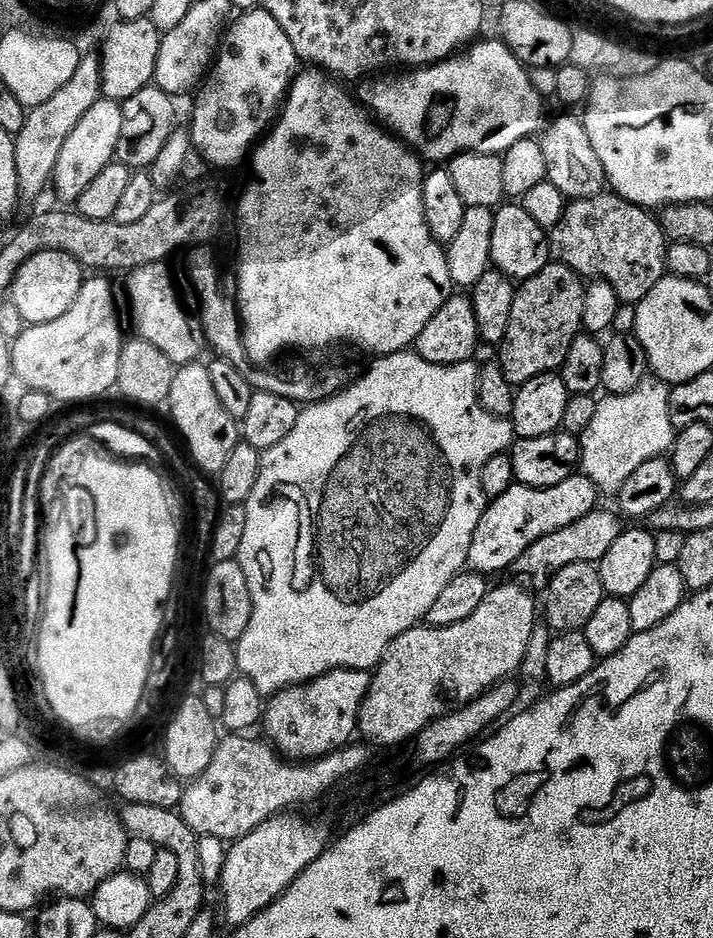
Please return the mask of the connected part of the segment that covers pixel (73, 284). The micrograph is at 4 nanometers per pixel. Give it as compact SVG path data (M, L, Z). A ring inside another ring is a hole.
M41 250L20 267L10 287L10 300L21 311L25 325L54 322L75 307L80 293L84 291L85 283L86 269L83 264L61 252Z

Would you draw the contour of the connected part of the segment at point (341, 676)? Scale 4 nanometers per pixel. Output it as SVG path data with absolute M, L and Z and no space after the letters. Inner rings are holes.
M336 668L304 684L296 684L275 693L266 704L262 714L262 728L268 731L267 739L281 756L292 762L315 762L339 753L352 739L357 739L360 726L360 713L364 700L372 686L372 676L358 668Z

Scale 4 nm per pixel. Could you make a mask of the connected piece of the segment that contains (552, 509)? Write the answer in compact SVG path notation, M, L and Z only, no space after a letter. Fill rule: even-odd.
M583 474L571 476L553 488L521 487L519 491L505 502L504 509L493 520L491 517L483 531L472 540L468 555L471 567L476 567L473 569L485 577L492 578L495 572L504 572L511 564L523 561L539 539L586 518L598 508L596 484Z

